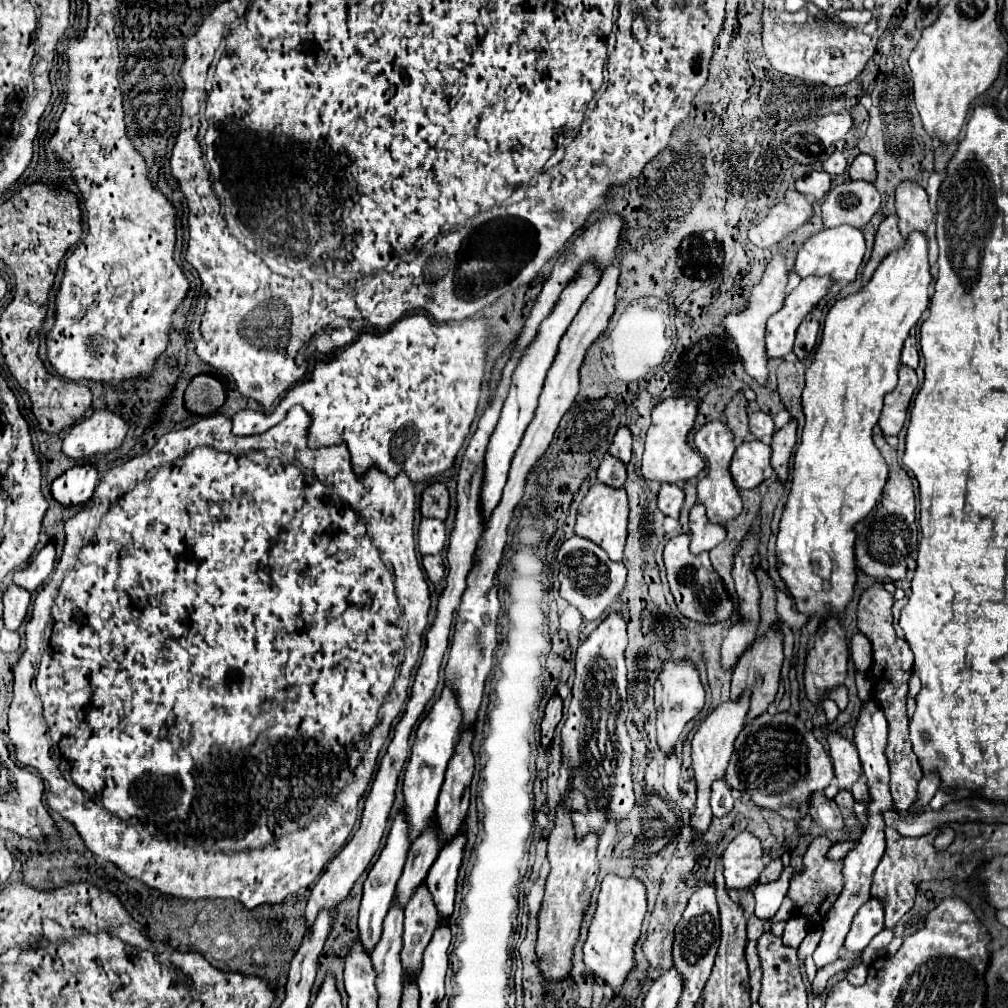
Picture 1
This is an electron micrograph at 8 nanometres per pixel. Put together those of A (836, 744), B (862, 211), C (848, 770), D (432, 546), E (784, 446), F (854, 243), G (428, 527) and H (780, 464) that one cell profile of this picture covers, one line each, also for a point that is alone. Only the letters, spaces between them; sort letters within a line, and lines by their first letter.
A C
B
D G
E H
F

